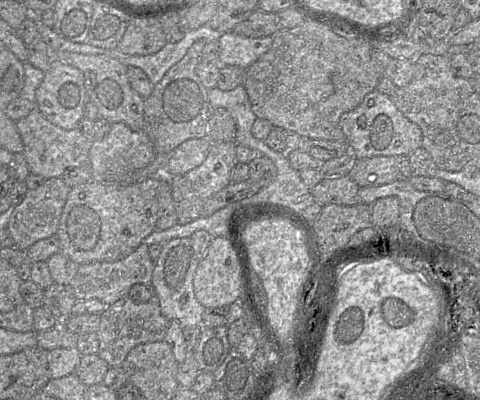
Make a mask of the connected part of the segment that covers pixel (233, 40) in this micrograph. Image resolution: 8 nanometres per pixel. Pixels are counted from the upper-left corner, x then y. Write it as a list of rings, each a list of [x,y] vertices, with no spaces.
[[[227,31],[217,41],[221,64],[247,69],[270,49],[272,36],[249,38]]]

